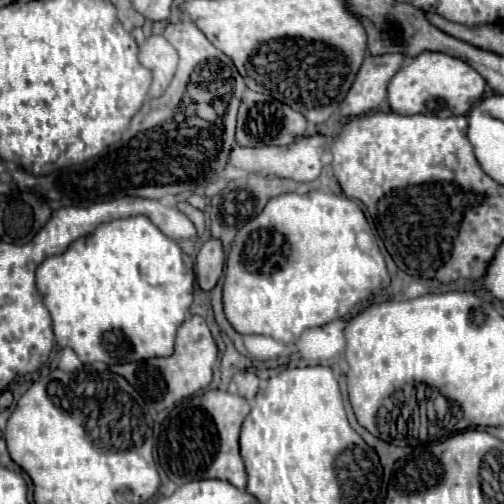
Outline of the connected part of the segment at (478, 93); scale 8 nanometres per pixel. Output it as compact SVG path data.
M424 51L406 63L388 83L388 105L398 115L434 115L452 117L466 115L482 97L486 81L464 61L446 53Z

